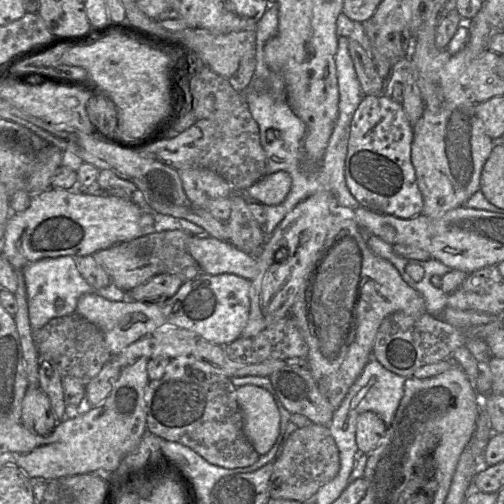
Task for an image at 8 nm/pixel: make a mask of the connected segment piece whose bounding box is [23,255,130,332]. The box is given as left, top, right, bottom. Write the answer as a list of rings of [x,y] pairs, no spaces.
[[[69,255],[35,261],[23,269],[23,274],[27,291],[29,320],[33,332],[41,329],[53,318],[76,313],[78,299],[84,294],[97,294],[115,302],[130,299],[129,291],[119,289],[113,283],[99,289],[91,287],[79,272],[77,259]]]

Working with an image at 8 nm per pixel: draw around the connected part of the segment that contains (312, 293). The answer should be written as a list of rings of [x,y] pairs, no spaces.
[[[337,207],[324,245],[291,309],[308,346],[306,367],[334,409],[372,358],[381,322],[394,312],[426,312],[424,299],[403,281],[392,263],[371,251],[350,212]]]

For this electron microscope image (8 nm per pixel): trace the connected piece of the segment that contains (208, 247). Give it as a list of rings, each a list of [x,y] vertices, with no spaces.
[[[191,235],[187,252],[207,274],[235,274],[252,281],[257,275],[257,259],[230,243],[210,236]]]

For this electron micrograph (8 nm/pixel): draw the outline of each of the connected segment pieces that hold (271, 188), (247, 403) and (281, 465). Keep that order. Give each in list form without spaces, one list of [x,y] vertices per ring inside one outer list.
[[[280,170],[265,175],[250,186],[247,189],[247,198],[261,205],[279,205],[286,199],[291,185],[291,176],[286,171]]]
[[[246,384],[236,388],[244,419],[244,433],[259,455],[266,454],[280,430],[280,413],[275,399],[265,388]]]
[[[312,423],[298,427],[289,436],[282,455],[273,462],[270,497],[305,502],[337,475],[339,467],[339,451],[328,425]]]

